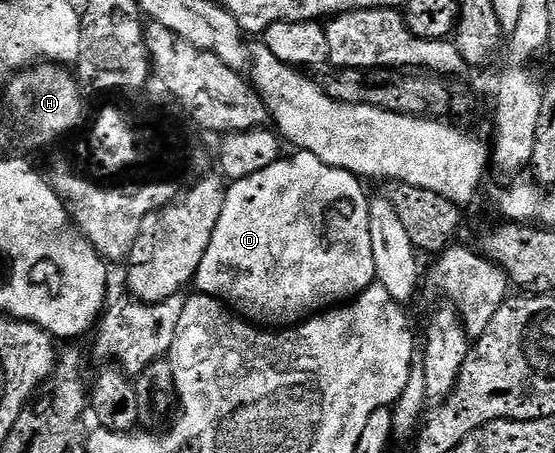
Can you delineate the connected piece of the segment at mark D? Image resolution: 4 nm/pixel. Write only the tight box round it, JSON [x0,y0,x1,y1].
[194,152,377,328]

